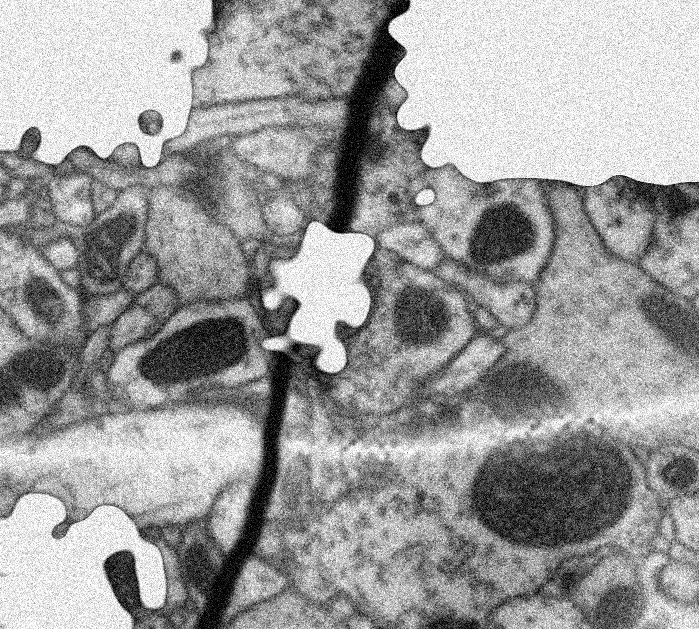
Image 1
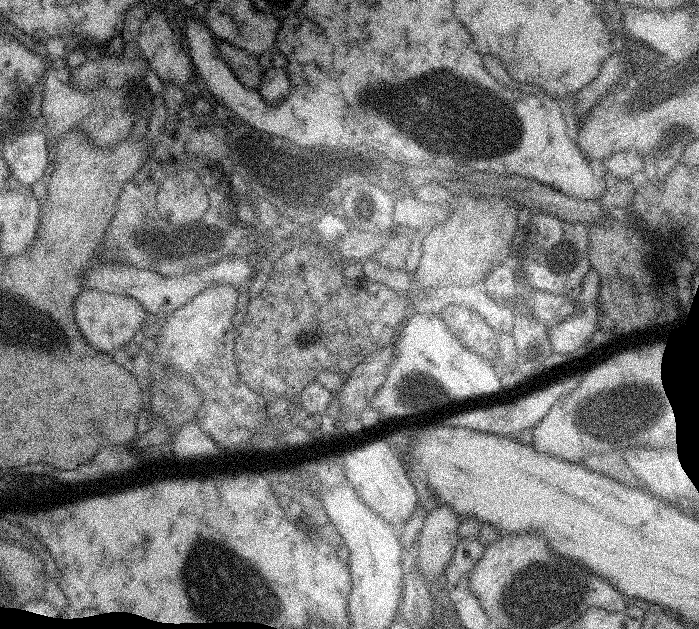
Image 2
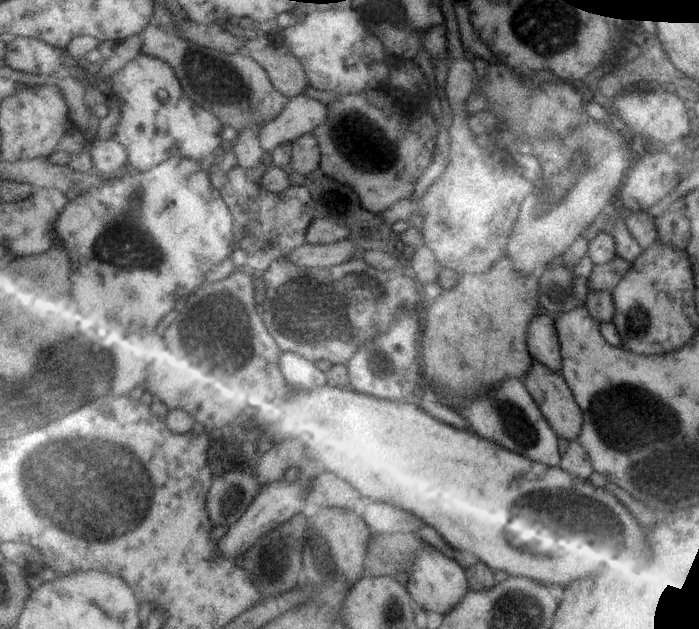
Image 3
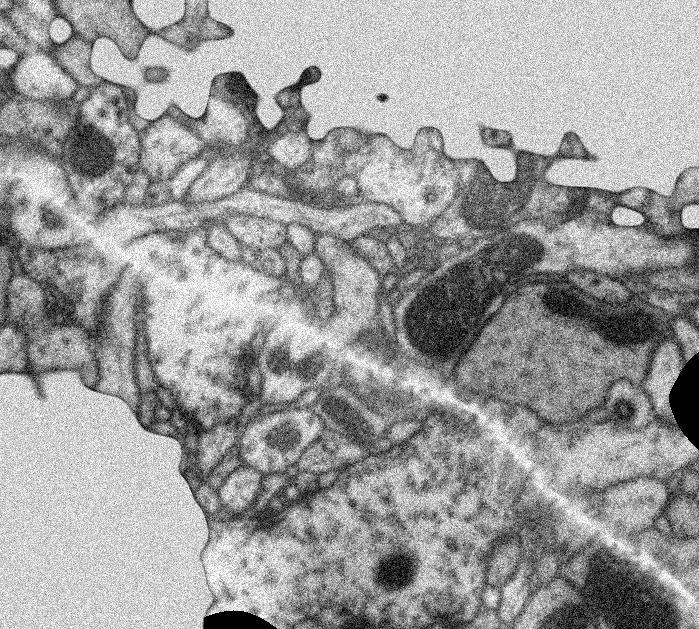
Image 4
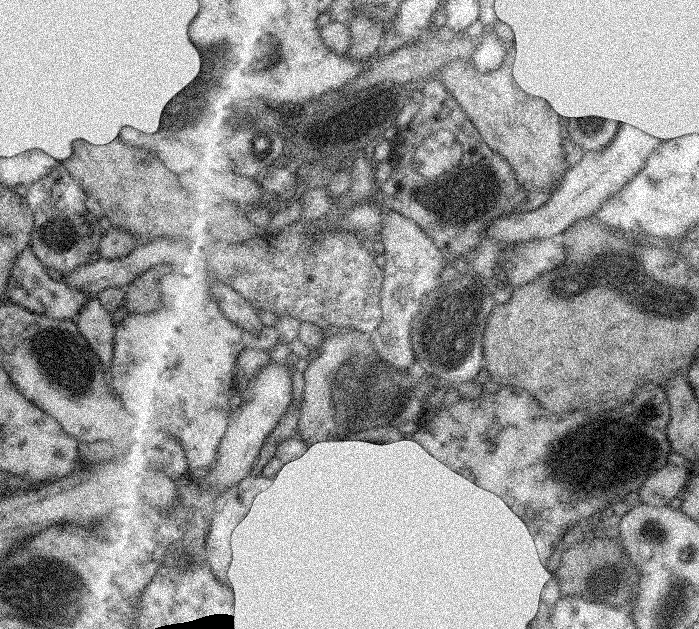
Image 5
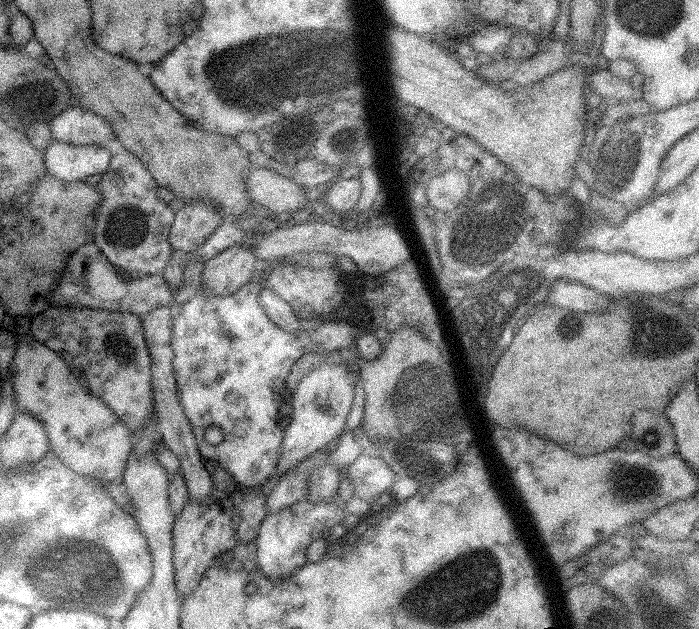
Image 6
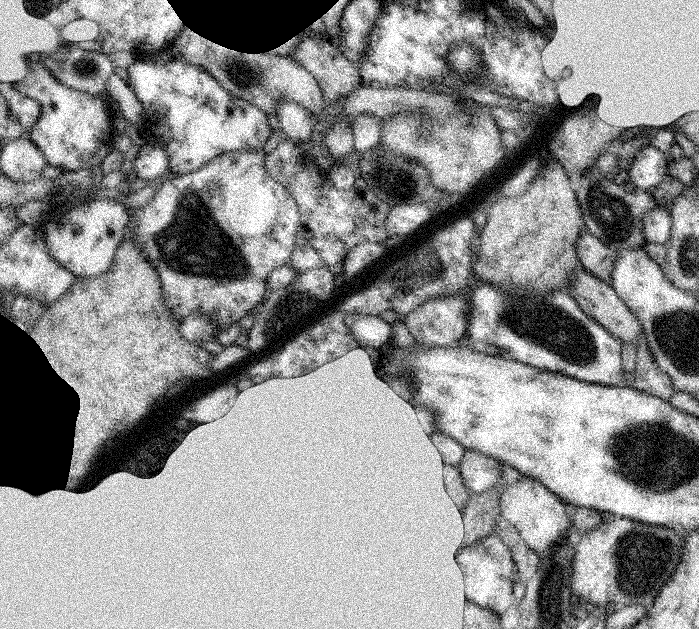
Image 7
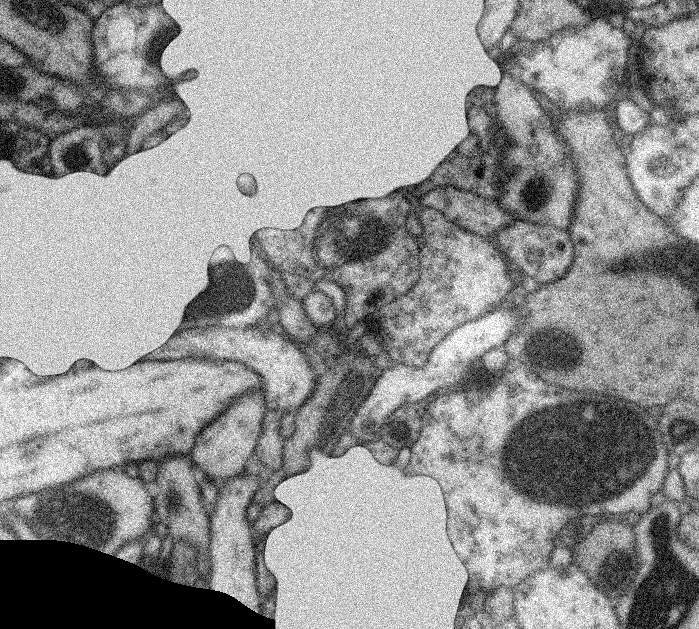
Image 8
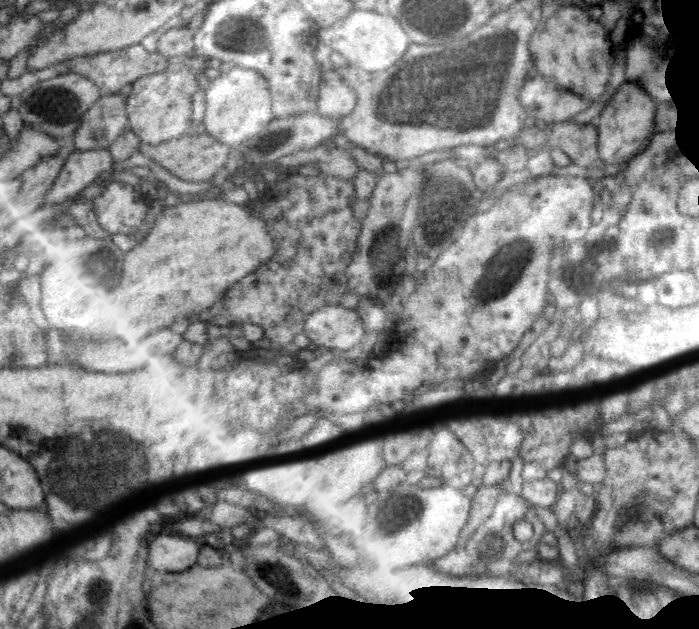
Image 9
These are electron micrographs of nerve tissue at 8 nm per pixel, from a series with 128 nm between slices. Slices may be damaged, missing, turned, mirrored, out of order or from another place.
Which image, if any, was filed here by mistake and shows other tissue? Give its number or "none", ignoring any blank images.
9

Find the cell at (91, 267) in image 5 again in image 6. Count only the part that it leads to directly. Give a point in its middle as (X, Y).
(376, 250)

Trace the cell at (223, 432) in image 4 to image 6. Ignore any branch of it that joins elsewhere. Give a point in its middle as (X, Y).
(249, 503)

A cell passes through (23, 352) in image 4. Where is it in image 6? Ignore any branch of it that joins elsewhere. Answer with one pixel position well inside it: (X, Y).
(25, 442)

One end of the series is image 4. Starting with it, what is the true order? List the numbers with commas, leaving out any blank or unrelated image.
4, 6, 5, 2, 8, 1, 7, 3

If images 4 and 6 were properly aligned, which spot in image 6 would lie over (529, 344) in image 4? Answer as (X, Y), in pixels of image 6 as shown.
(535, 377)

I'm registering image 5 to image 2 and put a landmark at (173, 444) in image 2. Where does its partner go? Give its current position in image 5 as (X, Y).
(452, 377)

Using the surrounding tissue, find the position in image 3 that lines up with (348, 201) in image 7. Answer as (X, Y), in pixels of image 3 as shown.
(284, 208)

